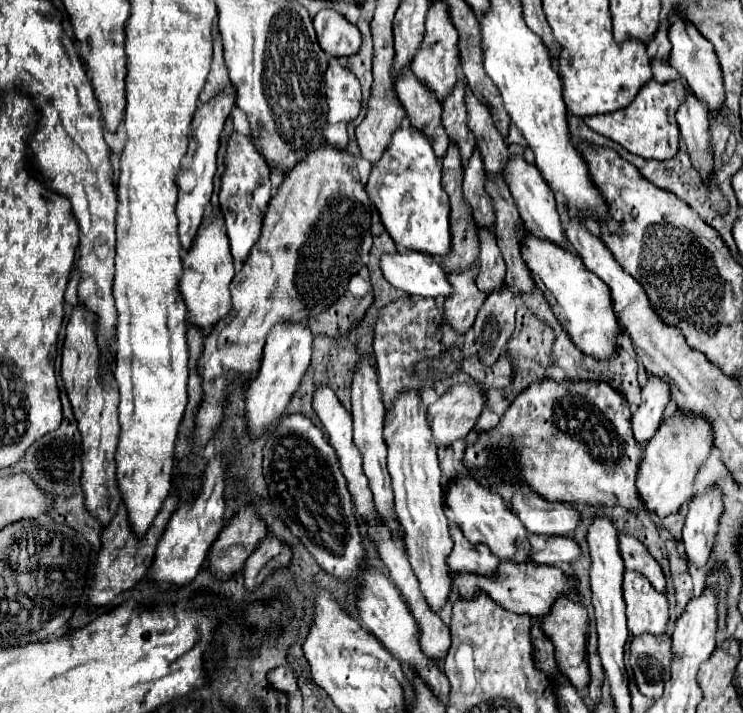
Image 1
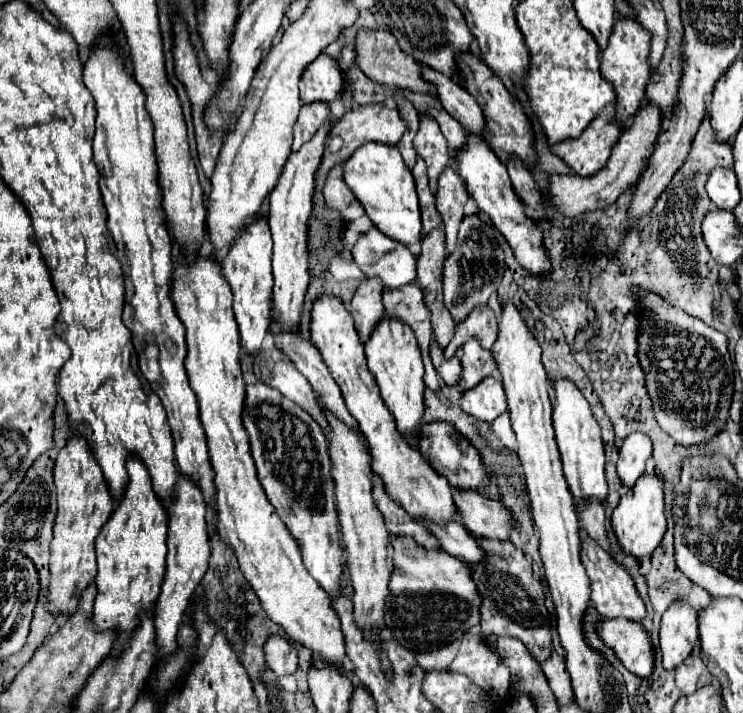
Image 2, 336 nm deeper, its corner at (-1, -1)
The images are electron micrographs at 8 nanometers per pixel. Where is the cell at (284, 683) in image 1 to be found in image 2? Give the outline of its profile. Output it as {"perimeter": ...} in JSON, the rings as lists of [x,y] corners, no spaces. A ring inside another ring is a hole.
{"perimeter":[[[282,636],[268,638],[268,642],[264,644],[264,658],[266,658],[266,666],[276,674],[276,678],[294,674],[298,668],[296,650]]]}

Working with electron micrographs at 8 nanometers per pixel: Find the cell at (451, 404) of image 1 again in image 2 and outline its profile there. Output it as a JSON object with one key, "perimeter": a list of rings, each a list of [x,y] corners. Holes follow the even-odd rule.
{"perimeter":[[[492,376],[484,378],[472,390],[466,390],[460,396],[460,406],[468,416],[492,422],[496,416],[500,416],[506,410],[506,396],[502,382],[494,380]]]}

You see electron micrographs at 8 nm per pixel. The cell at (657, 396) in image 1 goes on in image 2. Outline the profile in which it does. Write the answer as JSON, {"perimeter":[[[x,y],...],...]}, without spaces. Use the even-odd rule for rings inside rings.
{"perimeter":[[[630,434],[620,446],[618,474],[622,484],[634,486],[634,482],[644,474],[646,460],[652,456],[652,440],[648,434]]]}

